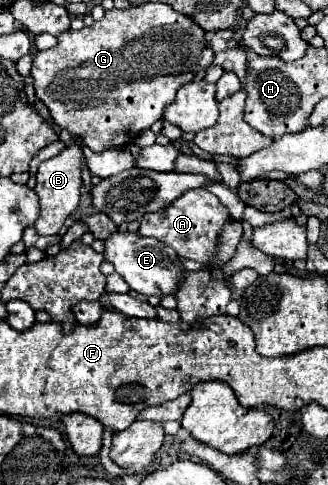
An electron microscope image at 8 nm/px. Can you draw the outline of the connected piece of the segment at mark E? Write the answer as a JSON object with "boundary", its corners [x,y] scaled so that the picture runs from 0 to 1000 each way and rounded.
{"boundary":[[[354,478],[317,495],[317,536],[348,544],[354,561],[390,581],[390,590],[439,610],[506,610],[530,606],[543,573],[561,557],[549,528],[482,499],[476,491],[439,491],[421,478]]]}

